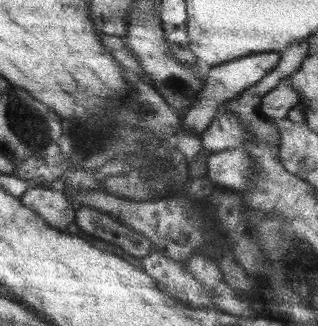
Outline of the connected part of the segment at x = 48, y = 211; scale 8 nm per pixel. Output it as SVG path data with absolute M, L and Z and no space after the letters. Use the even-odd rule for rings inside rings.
M40 185L26 190L18 198L57 230L64 231L68 224L75 221L77 207L63 191Z

